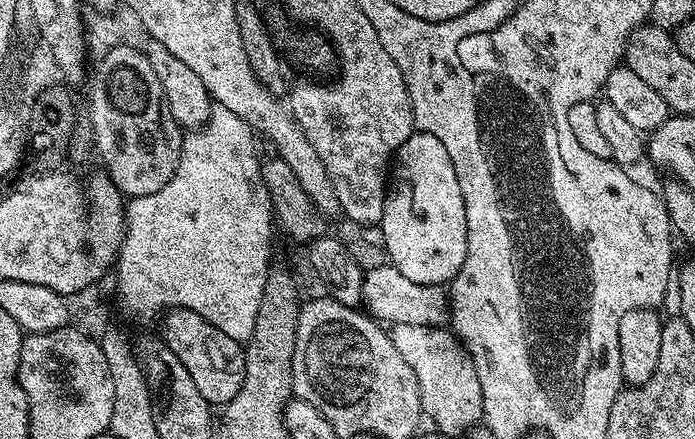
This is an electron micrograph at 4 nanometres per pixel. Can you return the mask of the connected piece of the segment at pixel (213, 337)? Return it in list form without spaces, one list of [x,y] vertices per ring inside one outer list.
[[[174,308],[165,311],[162,319],[164,319],[164,332],[162,331],[164,344],[170,346],[178,362],[186,366],[202,398],[206,398],[212,406],[229,404],[234,394],[238,394],[244,381],[244,348],[241,341],[230,338],[230,334],[222,334],[218,326],[210,326],[210,322],[206,322],[194,310]]]

